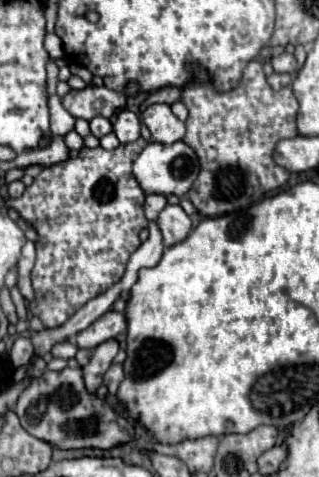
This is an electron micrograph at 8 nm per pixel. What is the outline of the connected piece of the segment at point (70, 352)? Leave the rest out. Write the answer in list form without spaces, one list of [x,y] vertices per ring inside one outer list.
[[[64,341],[64,343],[58,343],[54,349],[52,349],[52,355],[54,357],[62,357],[62,359],[72,359],[76,355],[78,347],[70,341]]]

